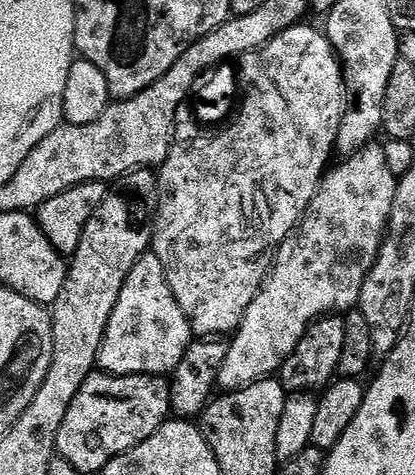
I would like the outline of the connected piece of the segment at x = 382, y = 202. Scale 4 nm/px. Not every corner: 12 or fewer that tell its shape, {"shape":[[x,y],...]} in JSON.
{"shape":[[369,144],[325,172],[231,338],[221,390],[271,378],[359,306],[398,180]]}

